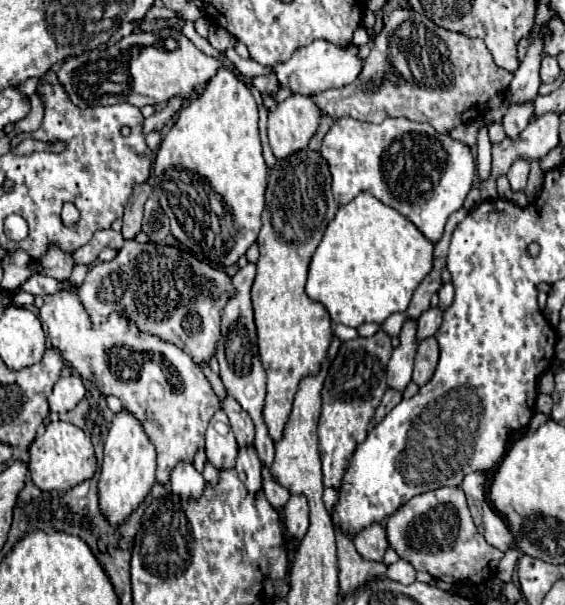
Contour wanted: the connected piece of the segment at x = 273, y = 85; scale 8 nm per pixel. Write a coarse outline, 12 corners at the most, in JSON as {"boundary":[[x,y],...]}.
{"boundary":[[238,73],[238,81],[248,89],[256,87],[262,95],[278,91],[278,79],[274,73],[246,77]]}

